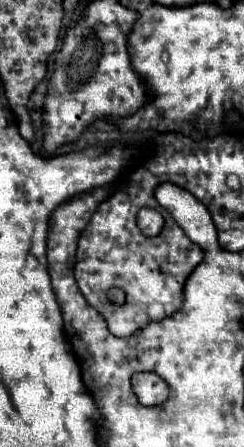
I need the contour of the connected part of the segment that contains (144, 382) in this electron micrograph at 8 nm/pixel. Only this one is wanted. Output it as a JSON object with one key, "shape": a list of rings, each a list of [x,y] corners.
{"shape":[[[136,373],[132,377],[132,391],[142,405],[160,405],[168,397],[168,385],[154,373]]]}

